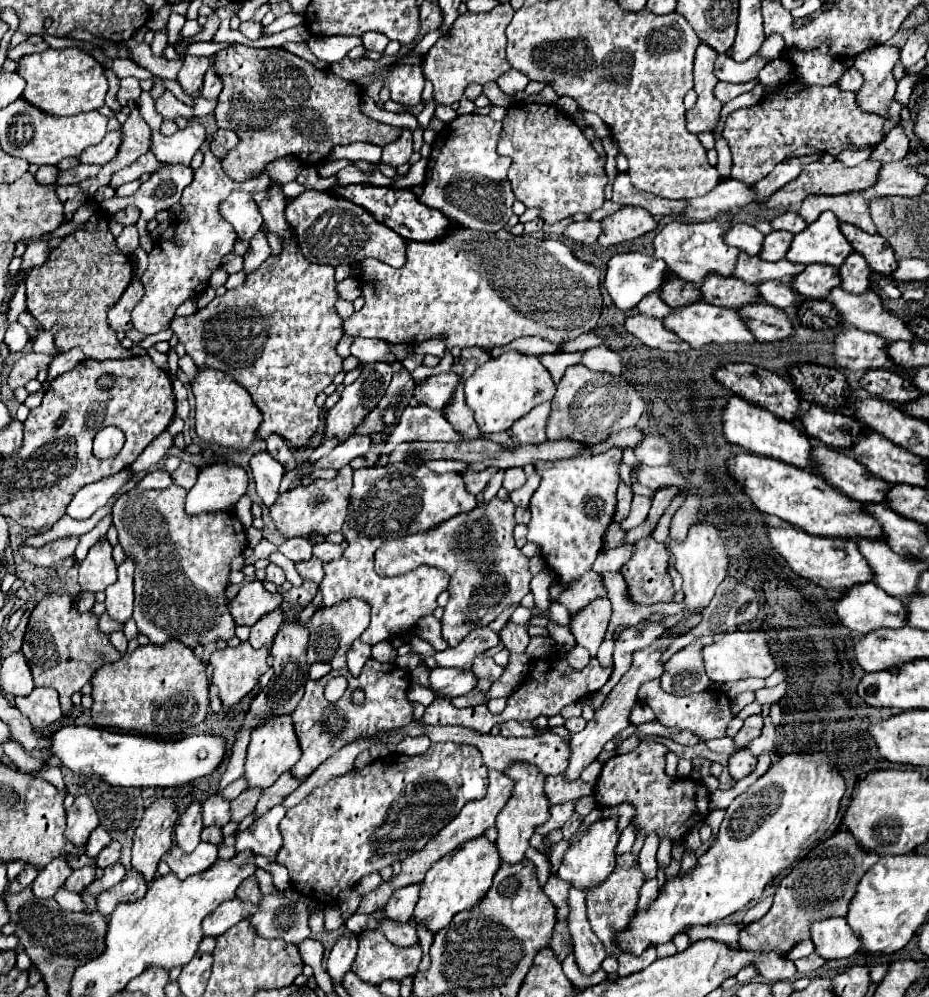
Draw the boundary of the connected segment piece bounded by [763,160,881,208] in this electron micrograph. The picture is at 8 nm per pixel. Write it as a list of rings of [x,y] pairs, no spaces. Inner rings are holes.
[[[837,160],[833,164],[829,164],[829,166],[825,166],[821,162],[813,162],[813,164],[805,166],[795,180],[791,180],[783,188],[779,188],[775,194],[771,194],[763,202],[763,208],[797,206],[797,204],[801,204],[805,200],[805,196],[811,196],[811,194],[845,194],[845,192],[865,190],[865,188],[869,188],[875,182],[877,172],[879,172],[879,166],[881,166],[881,162],[877,162],[877,160],[865,160],[865,162],[861,162],[859,166],[853,166],[853,168],[845,168]]]

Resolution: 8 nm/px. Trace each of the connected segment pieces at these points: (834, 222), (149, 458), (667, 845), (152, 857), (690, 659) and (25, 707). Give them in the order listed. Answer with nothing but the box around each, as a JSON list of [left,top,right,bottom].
[[787,212,853,268],[131,430,173,474],[656,838,672,869],[131,798,177,884],[661,642,711,694],[15,688,61,728]]

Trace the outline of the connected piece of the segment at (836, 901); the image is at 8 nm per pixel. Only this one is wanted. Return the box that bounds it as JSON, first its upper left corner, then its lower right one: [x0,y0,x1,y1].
[739,830,877,956]

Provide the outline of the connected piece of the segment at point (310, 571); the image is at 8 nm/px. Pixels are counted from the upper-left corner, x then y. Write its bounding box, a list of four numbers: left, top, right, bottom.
[295,556,325,584]

